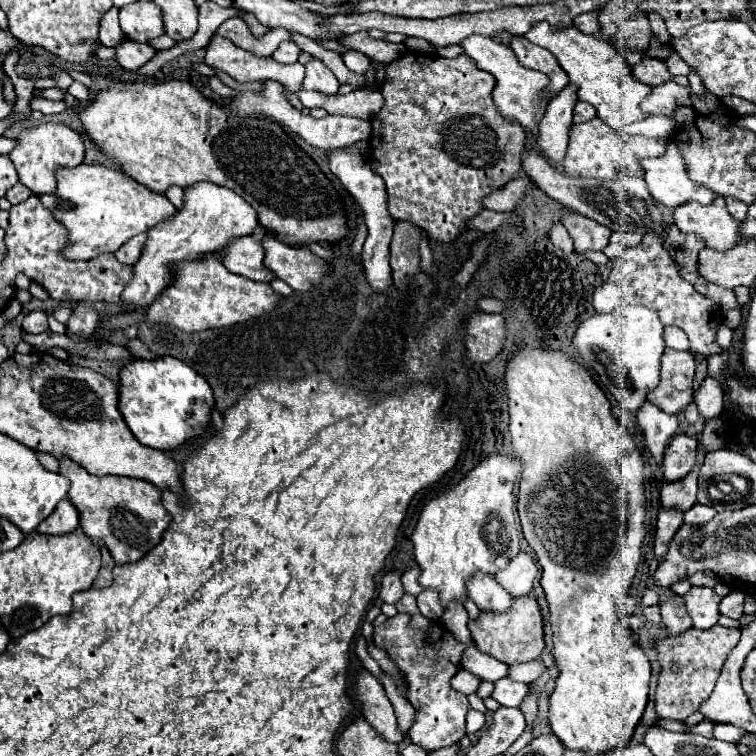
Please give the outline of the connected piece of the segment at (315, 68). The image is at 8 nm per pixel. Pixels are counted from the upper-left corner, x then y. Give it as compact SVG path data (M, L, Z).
M310 57L310 61L306 63L304 89L312 89L312 91L322 91L322 93L334 95L338 91L338 87L340 87L340 83L338 83L336 75L318 57Z

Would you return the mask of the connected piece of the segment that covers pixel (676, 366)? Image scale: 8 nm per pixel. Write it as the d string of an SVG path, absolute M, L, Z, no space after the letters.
M668 347L660 363L660 383L648 393L648 401L664 413L680 413L692 401L692 379L692 353Z

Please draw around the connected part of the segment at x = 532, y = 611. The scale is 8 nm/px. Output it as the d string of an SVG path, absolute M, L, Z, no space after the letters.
M530 593L528 597L516 599L512 605L512 611L508 613L480 613L480 617L476 621L470 621L468 627L470 627L472 639L478 645L478 649L506 665L534 661L540 657L544 649L542 615L534 599L534 593Z

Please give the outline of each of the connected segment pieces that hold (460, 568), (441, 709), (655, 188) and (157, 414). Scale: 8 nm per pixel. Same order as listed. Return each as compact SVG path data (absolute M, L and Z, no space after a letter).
M490 455L474 467L458 485L444 495L434 497L420 513L412 533L416 563L420 565L420 585L436 589L440 603L448 609L450 603L466 603L466 583L478 573L496 575L516 553L520 553L520 519L516 499L512 495L514 483L520 475L520 463L504 455Z
M396 615L392 619L386 619L386 623L374 629L376 643L384 647L388 655L404 671L404 677L408 683L406 697L416 709L416 721L408 731L412 743L432 753L442 747L450 747L458 743L466 735L466 713L470 709L470 703L466 695L456 693L450 687L452 675L460 669L460 657L462 657L464 645L458 643L454 635L442 625L436 625L430 635L424 635L422 631L408 629L408 621L410 619L406 615Z
M668 147L662 157L646 159L642 167L646 171L644 181L648 185L650 197L668 209L676 209L688 201L710 205L716 199L716 193L688 179L682 155L674 147Z
M156 357L156 359L134 359L120 369L120 387L118 387L118 409L134 433L134 437L160 451L170 451L182 445L186 439L204 433L204 427L210 421L210 405L212 405L212 389L210 385L196 375L186 363L176 357Z

